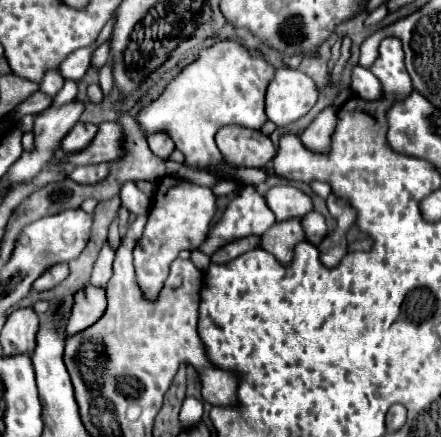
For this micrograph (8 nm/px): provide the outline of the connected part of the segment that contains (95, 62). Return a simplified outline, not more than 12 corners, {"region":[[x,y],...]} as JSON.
{"region":[[108,42],[92,52],[90,66],[100,70],[110,58]]}

